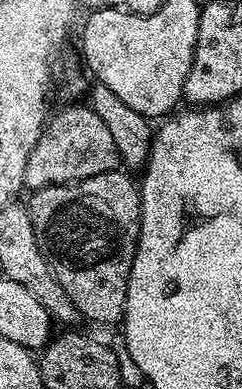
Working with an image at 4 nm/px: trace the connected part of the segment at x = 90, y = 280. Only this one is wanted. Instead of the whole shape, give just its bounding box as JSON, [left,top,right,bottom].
[26,168,143,323]

